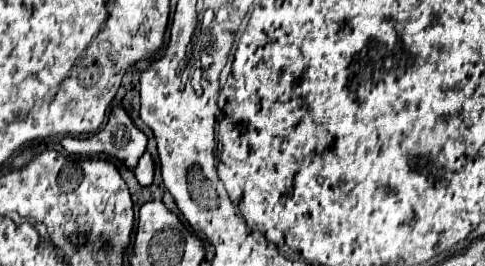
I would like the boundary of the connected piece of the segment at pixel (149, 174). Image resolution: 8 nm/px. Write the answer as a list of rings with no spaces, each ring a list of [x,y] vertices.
[[[147,151],[139,157],[139,163],[137,163],[137,167],[133,169],[133,173],[135,173],[139,185],[143,185],[143,187],[149,187],[149,185],[153,183],[155,165],[153,165],[153,159],[151,159],[151,155],[149,155]]]

